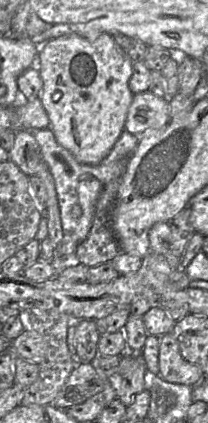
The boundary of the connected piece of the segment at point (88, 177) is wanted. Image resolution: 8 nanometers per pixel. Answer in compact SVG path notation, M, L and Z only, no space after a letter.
M50 128L25 131L30 131L38 142L42 156L55 182L62 226L61 256L75 255L77 246L89 234L96 202L101 191L112 180L123 177L140 136L136 136L125 129L111 152L99 164L87 165L79 163L67 149L61 146Z

